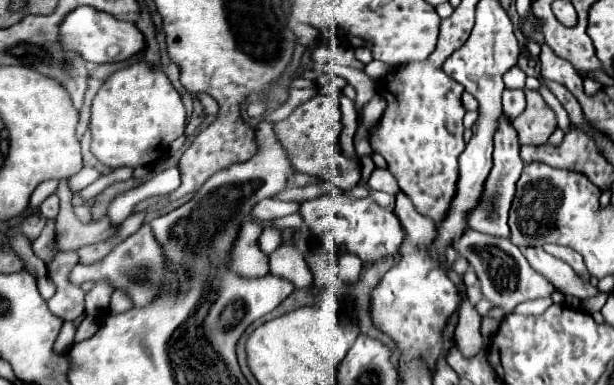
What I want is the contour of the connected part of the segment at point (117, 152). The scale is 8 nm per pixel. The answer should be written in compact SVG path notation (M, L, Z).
M145 61L133 63L117 73L113 73L103 87L97 91L91 107L91 151L93 155L107 167L117 169L117 167L143 167L157 163L163 153L167 151L169 143L175 141L177 137L183 135L185 131L185 105L167 79L167 75Z

